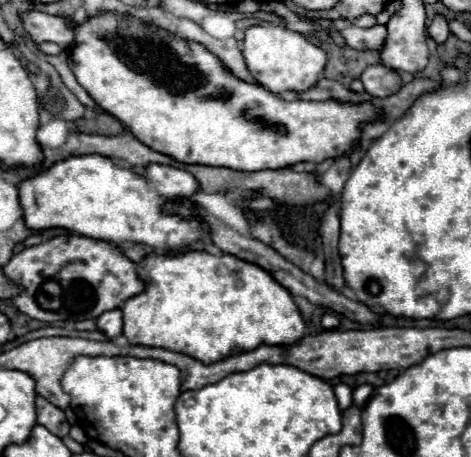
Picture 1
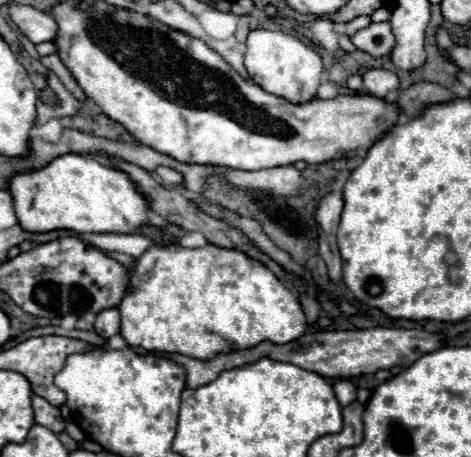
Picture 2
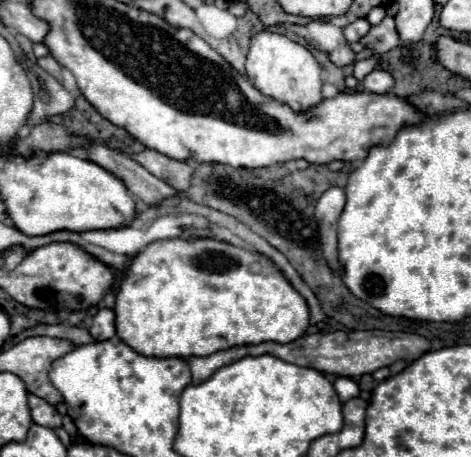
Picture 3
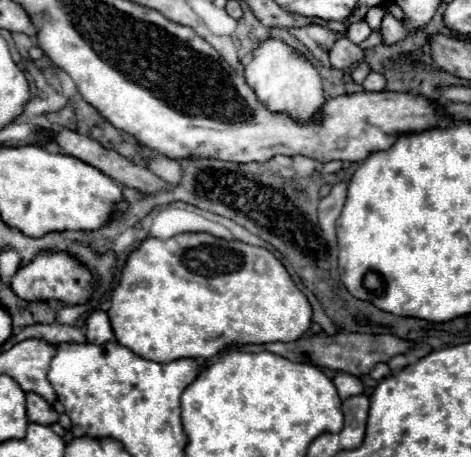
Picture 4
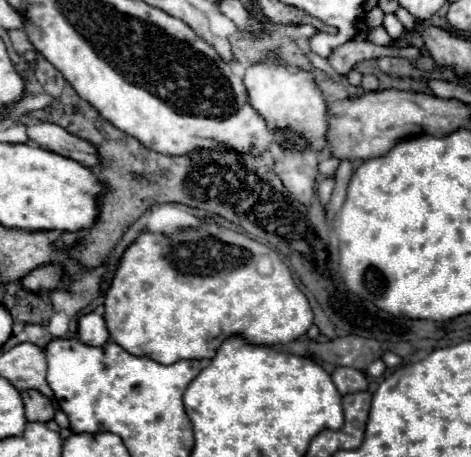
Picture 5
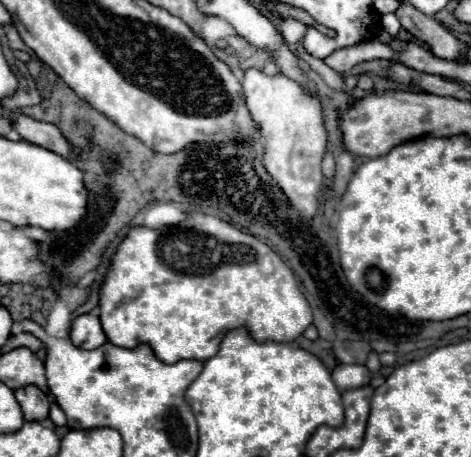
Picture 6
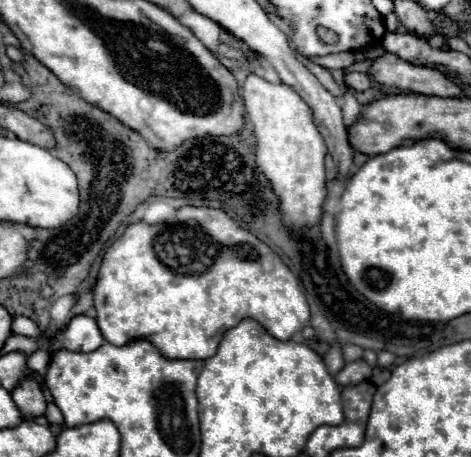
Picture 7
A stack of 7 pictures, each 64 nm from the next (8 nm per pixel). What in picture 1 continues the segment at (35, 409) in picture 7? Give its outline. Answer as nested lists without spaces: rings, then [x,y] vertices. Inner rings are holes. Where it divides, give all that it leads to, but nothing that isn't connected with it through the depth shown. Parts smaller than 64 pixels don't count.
[[[42,396],[36,398],[36,414],[38,414],[38,422],[42,426],[46,426],[52,434],[56,434],[60,438],[68,434],[70,424],[68,424],[64,412],[58,406],[54,406],[48,400],[44,400]]]

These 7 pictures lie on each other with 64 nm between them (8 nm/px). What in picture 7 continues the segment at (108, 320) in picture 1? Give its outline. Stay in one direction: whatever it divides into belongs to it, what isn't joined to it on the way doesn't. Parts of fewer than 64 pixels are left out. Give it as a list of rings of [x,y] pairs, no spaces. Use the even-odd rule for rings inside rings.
[[[74,316],[64,330],[50,344],[50,352],[70,350],[70,352],[94,352],[104,344],[98,324],[90,316]]]

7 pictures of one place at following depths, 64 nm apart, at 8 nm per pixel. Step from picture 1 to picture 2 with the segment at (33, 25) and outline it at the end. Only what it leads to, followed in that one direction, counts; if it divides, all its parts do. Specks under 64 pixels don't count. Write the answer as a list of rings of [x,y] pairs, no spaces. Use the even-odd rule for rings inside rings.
[[[10,2],[8,16],[18,26],[18,30],[34,44],[48,42],[56,36],[56,22],[52,20],[52,16],[48,12]]]

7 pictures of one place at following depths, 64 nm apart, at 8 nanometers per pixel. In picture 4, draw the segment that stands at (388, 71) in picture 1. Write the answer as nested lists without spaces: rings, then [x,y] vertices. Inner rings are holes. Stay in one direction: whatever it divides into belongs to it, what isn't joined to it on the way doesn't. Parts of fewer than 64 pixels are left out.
[[[370,72],[368,76],[366,76],[366,80],[364,80],[364,90],[374,90],[374,92],[380,92],[380,90],[384,90],[384,84],[386,84],[386,80],[384,80],[384,76],[382,74],[376,74],[376,72]]]

